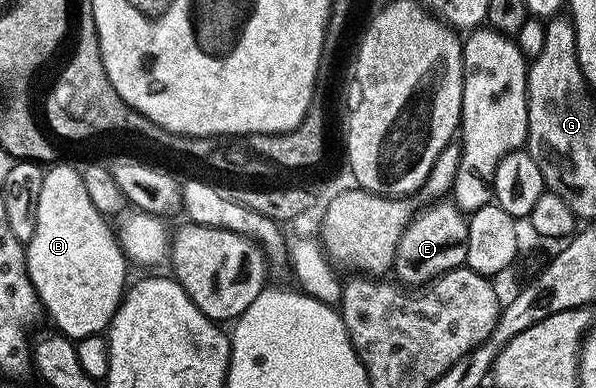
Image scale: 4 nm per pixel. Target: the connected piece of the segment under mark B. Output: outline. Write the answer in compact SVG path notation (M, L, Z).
M61 163L45 168L35 234L27 242L25 265L42 309L53 319L52 327L78 341L108 329L127 291L127 261L110 221L91 202L80 167Z

